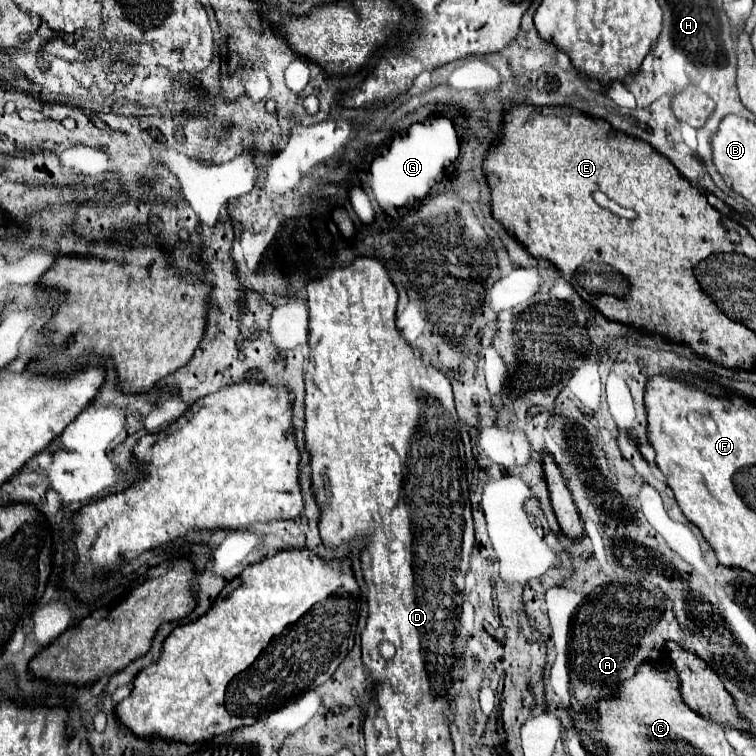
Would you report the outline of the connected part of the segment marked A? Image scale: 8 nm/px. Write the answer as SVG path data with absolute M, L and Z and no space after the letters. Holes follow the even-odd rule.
M621 578L597 580L585 600L575 608L569 624L567 666L571 690L581 712L593 718L595 702L615 698L617 686L635 676L643 662L657 662L657 654L667 650L667 642L683 646L683 636L679 622L675 620L671 600L655 584L647 580L629 582ZM621 626L623 634L617 634Z

